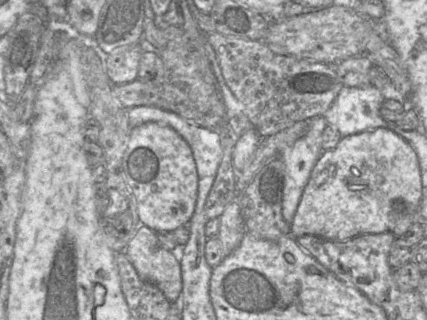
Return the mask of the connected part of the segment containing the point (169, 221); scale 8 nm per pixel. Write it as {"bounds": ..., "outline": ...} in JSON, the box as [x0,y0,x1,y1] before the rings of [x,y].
{"bounds":[123,122,198,233],"outline":[[[154,122],[132,128],[123,170],[136,199],[141,225],[159,233],[173,232],[189,224],[198,196],[198,174],[190,146],[173,128]]]}

